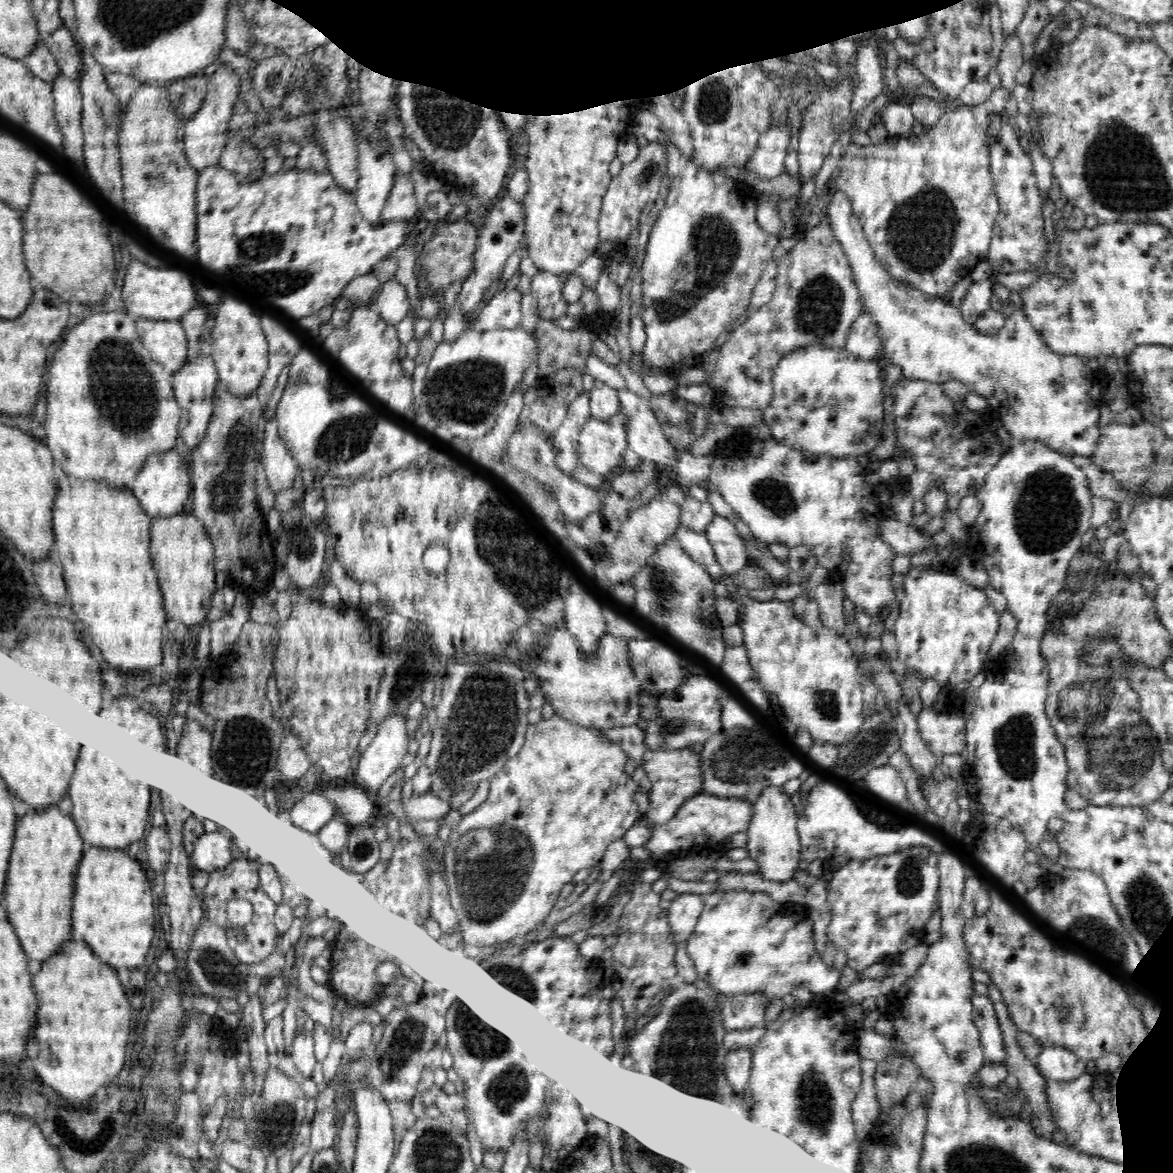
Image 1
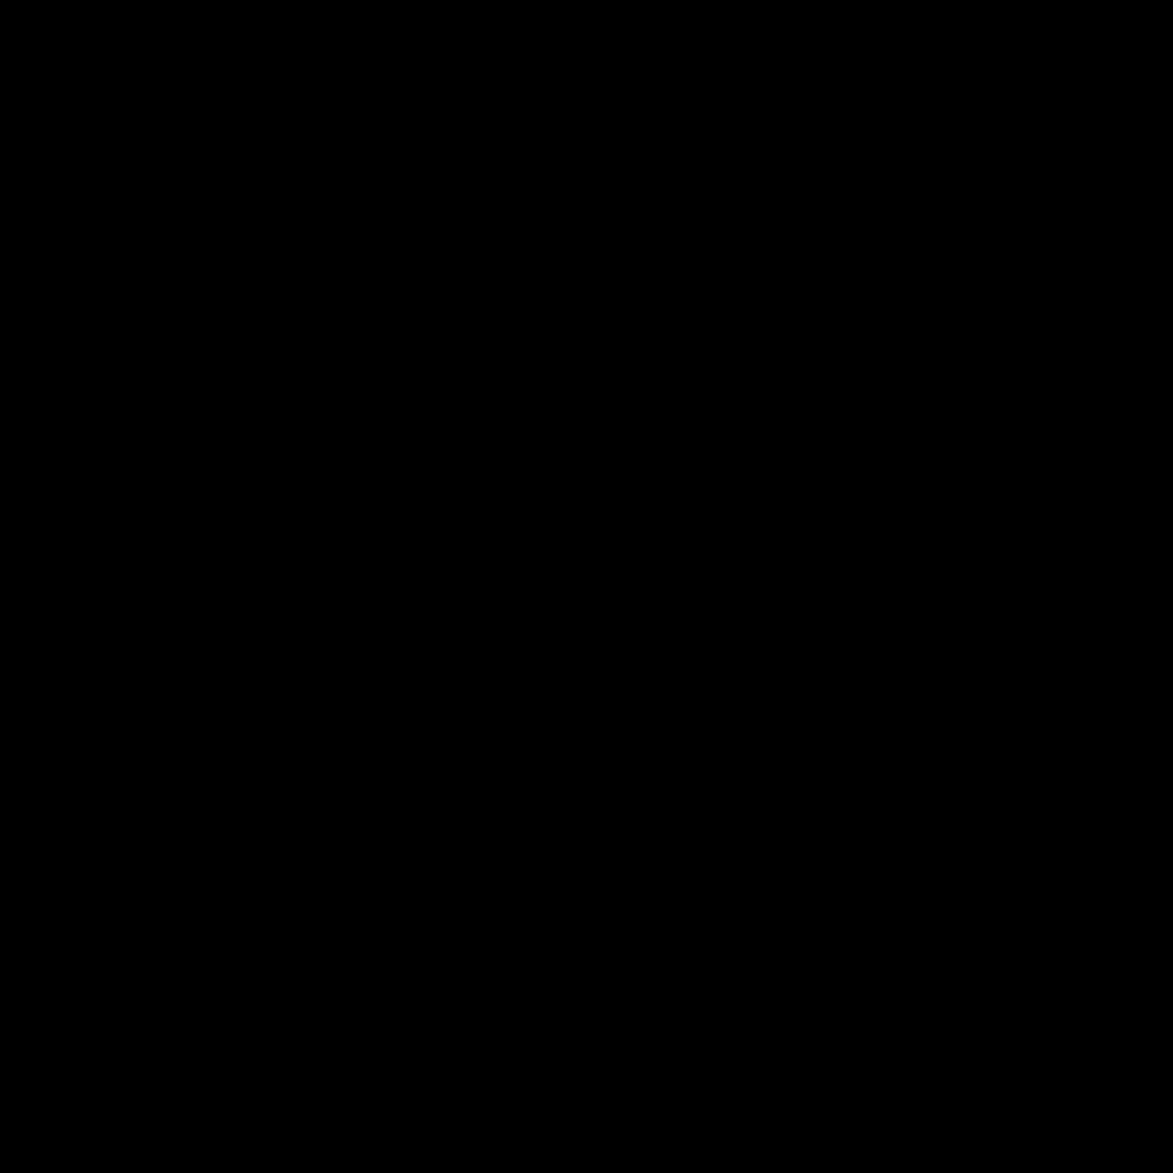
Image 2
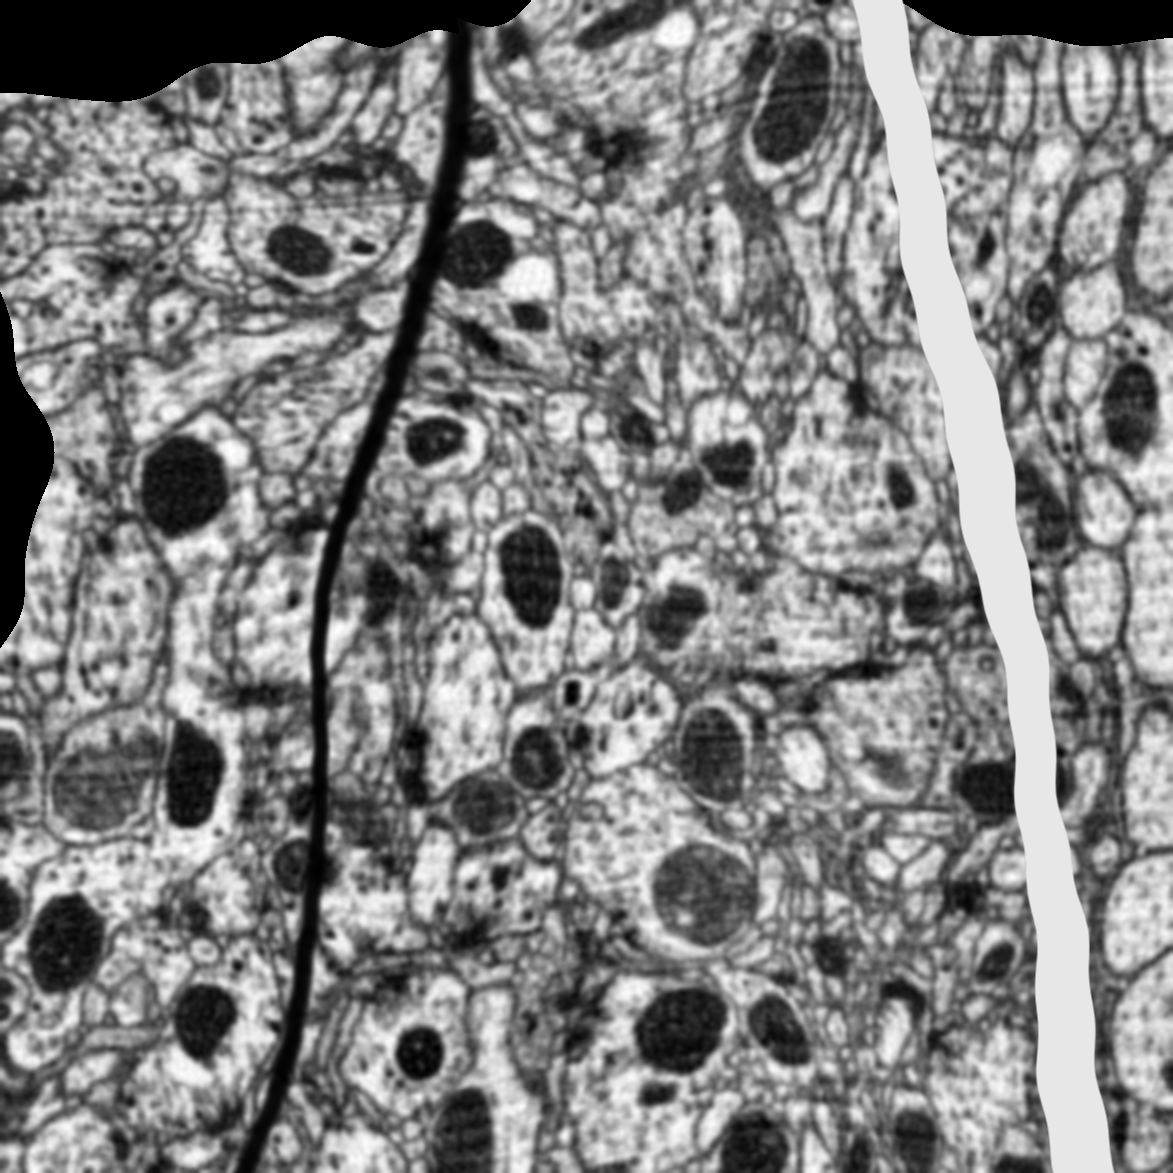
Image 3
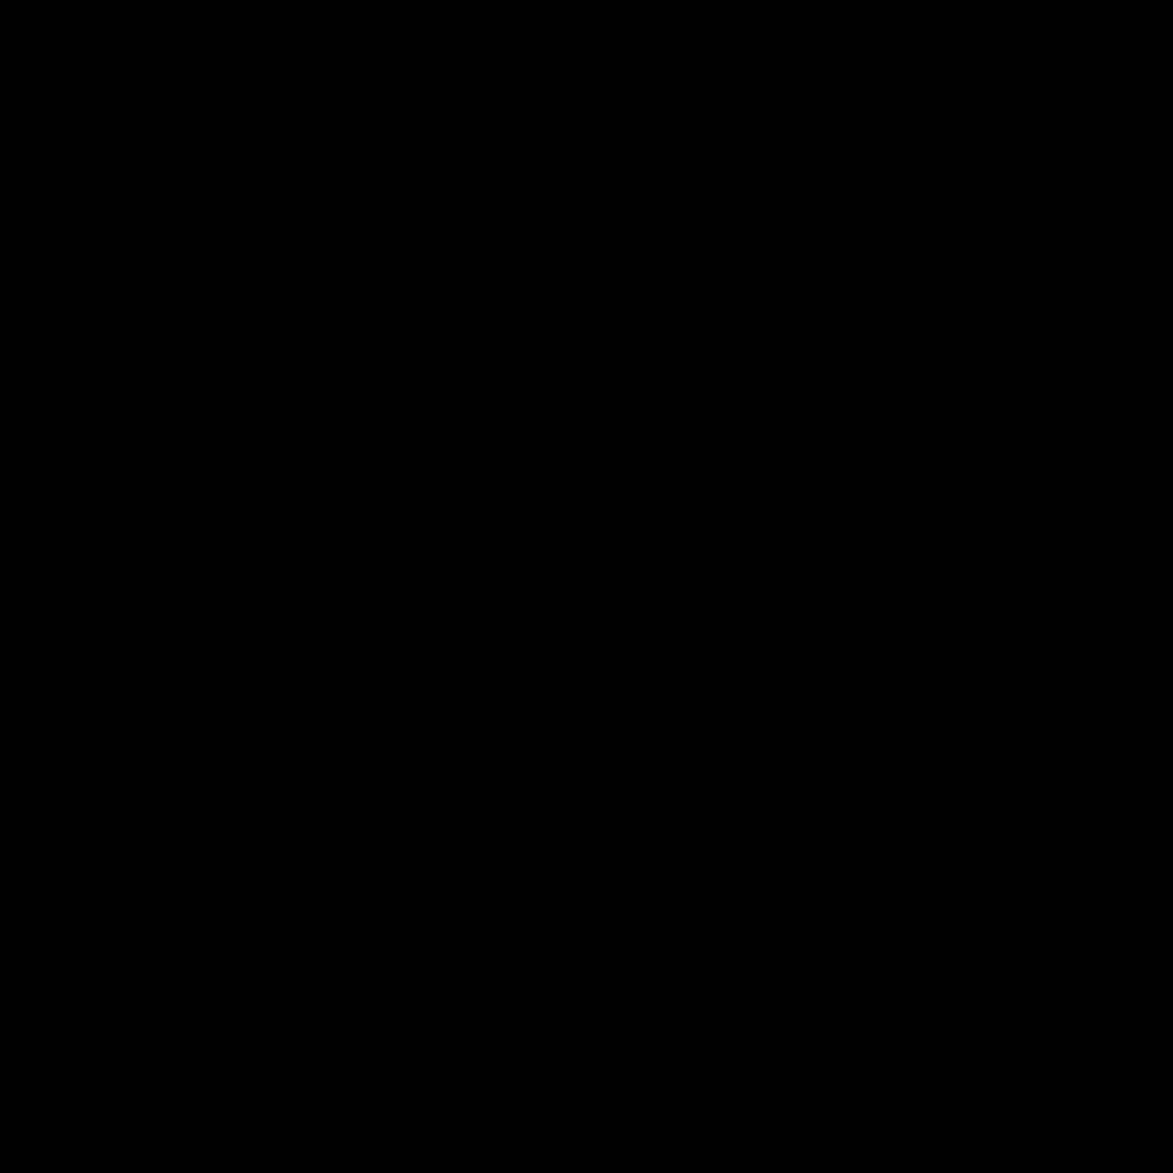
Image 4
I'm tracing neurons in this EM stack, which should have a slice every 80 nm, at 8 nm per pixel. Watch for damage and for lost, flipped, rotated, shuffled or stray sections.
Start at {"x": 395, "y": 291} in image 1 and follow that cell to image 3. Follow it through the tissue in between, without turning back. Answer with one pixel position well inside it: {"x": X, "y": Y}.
{"x": 803, "y": 368}

